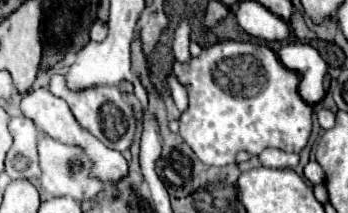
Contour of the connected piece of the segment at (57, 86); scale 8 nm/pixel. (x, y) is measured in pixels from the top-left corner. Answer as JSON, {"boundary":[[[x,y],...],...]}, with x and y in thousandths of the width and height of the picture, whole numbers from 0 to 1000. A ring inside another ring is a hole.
{"boundary":[[[152,352],[147,390],[141,390],[141,427],[158,455],[181,465],[198,493],[198,512],[210,521],[227,587],[244,596],[261,634],[273,634],[290,671],[302,671],[307,690],[336,700],[348,718],[376,690],[388,615],[394,615],[394,549],[388,549],[382,512],[371,502],[371,484],[359,474],[359,455],[342,437],[336,408],[267,408],[267,418],[210,437],[210,427],[193,418],[187,352]]]}

